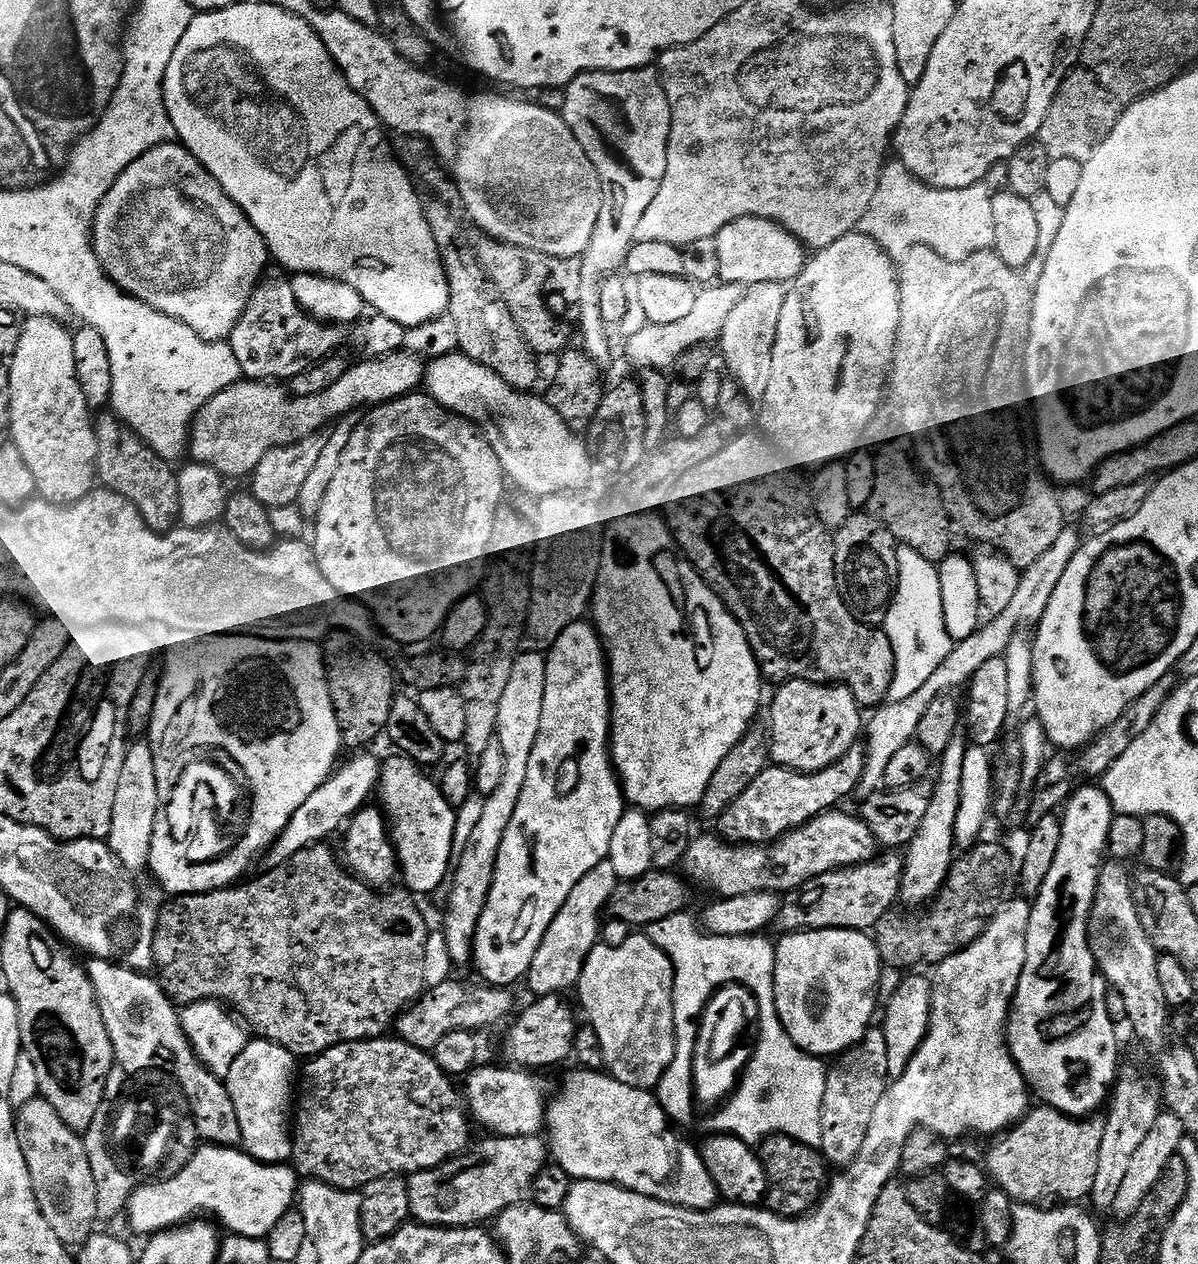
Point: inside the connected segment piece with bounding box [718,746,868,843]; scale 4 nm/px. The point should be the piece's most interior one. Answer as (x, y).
(780, 799)

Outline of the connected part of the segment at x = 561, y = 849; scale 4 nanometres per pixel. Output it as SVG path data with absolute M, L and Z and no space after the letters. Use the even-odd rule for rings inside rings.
M588 622L566 626L547 649L546 659L546 698L542 698L542 722L532 752L546 752L546 756L550 756L552 750L562 748L562 742L568 742L566 748L586 746L584 756L592 762L578 766L578 780L582 784L582 772L588 780L596 770L600 788L522 786L522 792L528 792L528 800L518 798L514 818L510 818L510 826L504 831L492 889L472 942L471 959L476 960L479 979L484 982L512 985L527 977L534 954L538 954L538 946L542 946L550 922L554 922L558 910L562 910L566 898L570 898L570 890L574 890L594 866L608 859L608 846L618 824L600 824L600 820L592 824L592 808L600 808L600 790L612 810L618 808L614 796L625 796L610 751L613 717L610 665L599 631ZM532 792L536 792L536 796L548 796L548 792L556 796L556 792L560 792L560 800L552 800L552 804L548 804L548 800L532 800ZM568 792L580 792L580 800L568 804Z

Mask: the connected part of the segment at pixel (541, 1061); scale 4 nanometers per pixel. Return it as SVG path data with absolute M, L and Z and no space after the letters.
M558 994L533 999L533 1004L520 1017L517 1015L511 1021L512 1029L504 1040L504 1056L509 1065L520 1070L552 1068L573 1055L578 1022L572 1019L572 1010L563 1000Z

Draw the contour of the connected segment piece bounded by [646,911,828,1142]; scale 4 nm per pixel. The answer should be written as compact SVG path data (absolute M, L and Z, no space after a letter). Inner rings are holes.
M687 911L674 913L673 916L654 921L646 928L646 934L672 959L676 967L676 1023L684 1026L695 1026L704 1021L704 1012L712 1009L712 1002L721 995L732 993L740 988L746 992L750 1000L760 1000L760 1008L764 1008L764 1048L760 1048L760 1056L756 1056L756 1064L752 1064L752 1076L748 1076L748 1086L752 1096L761 1096L764 1104L772 1107L771 1119L776 1123L777 1133L792 1136L795 1140L805 1142L819 1141L824 1132L821 1117L824 1114L824 1095L828 1089L828 1072L823 1059L803 1052L785 1031L784 1024L776 1009L774 994L774 974L776 973L776 944L767 940L767 935L751 934L748 936L717 936L696 925L696 920L688 916Z

